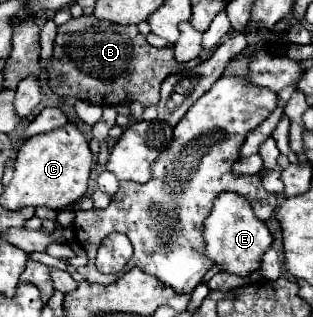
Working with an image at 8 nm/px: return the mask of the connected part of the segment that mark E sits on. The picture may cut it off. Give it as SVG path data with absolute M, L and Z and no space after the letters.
M221 192L215 202L211 214L205 218L205 254L215 262L221 264L225 272L247 276L255 268L259 268L261 256L271 246L273 238L263 220L255 216L251 202L235 192Z

